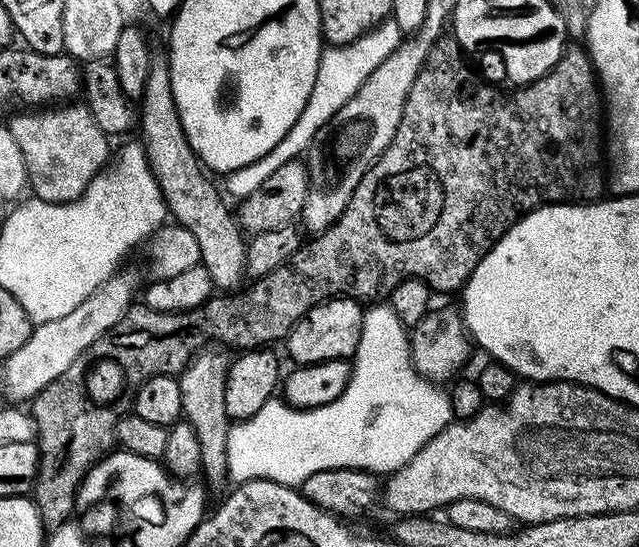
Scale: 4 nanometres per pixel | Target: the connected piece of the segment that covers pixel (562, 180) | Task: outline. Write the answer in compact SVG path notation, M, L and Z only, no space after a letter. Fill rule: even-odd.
M443 35L432 47L432 51L428 51L428 55L408 91L408 99L404 103L400 127L396 127L396 135L392 139L392 143L374 162L374 166L364 175L364 179L360 179L360 183L356 187L348 207L340 215L340 219L336 219L336 223L332 223L324 232L310 239L307 245L305 242L284 264L276 267L276 271L251 280L249 282L251 285L248 286L249 284L247 284L241 291L233 292L231 295L215 295L200 307L189 309L183 313L156 311L148 308L145 303L135 304L122 316L120 323L116 323L100 339L96 339L96 343L92 343L92 347L88 347L88 351L84 351L80 355L80 359L76 359L76 363L72 363L72 367L68 367L68 371L64 371L64 375L52 379L52 383L48 383L48 387L44 387L34 396L32 399L32 406L34 405L32 416L38 428L36 438L38 474L34 477L32 500L34 506L38 508L38 514L42 517L43 526L47 530L59 529L73 518L70 517L73 513L75 516L76 506L78 505L78 488L81 487L82 480L90 474L90 468L96 462L102 460L107 453L115 448L116 438L114 432L118 426L118 420L131 412L136 391L148 379L181 373L182 370L188 367L188 363L193 359L194 355L199 353L201 349L207 348L211 342L217 343L222 347L229 347L234 351L273 346L273 341L279 340L278 342L281 342L289 337L294 324L305 313L312 311L314 305L318 305L322 301L329 301L331 297L353 297L359 303L378 303L383 299L389 298L390 292L401 281L409 277L420 279L425 285L430 286L435 294L450 293L453 289L454 292L461 290L462 286L466 284L466 280L472 275L472 271L476 271L480 259L484 259L484 255L488 255L491 247L527 213L531 213L534 209L541 209L543 205L556 205L566 202L593 203L603 196L604 97L600 92L600 82L594 71L594 62L590 60L590 54L585 48L567 48L563 52L562 58L547 73L528 85L515 88L513 90L515 93L501 93L500 90L493 89L490 85L485 85L466 66L466 61L462 56L464 56L464 50L459 45L458 40L452 35Z

